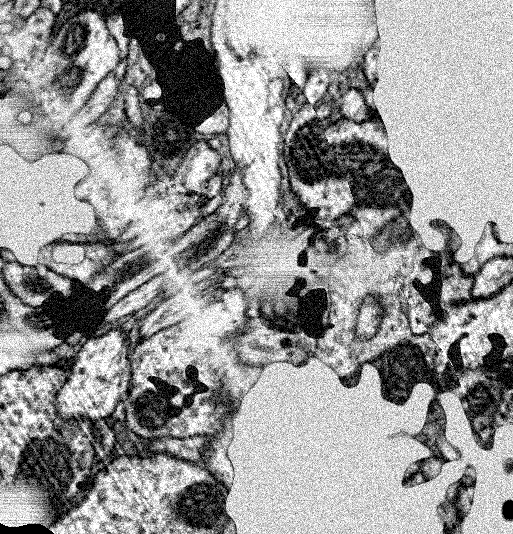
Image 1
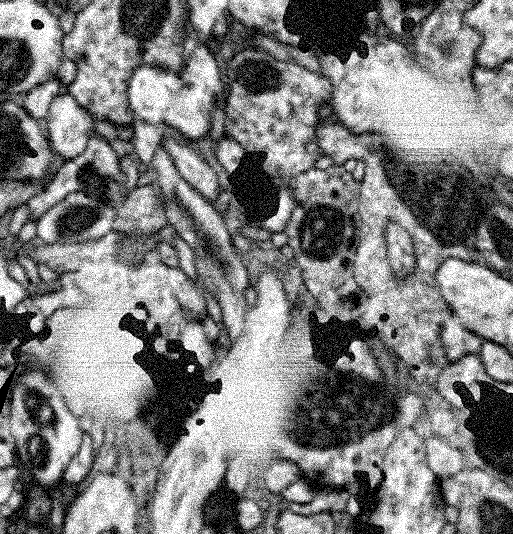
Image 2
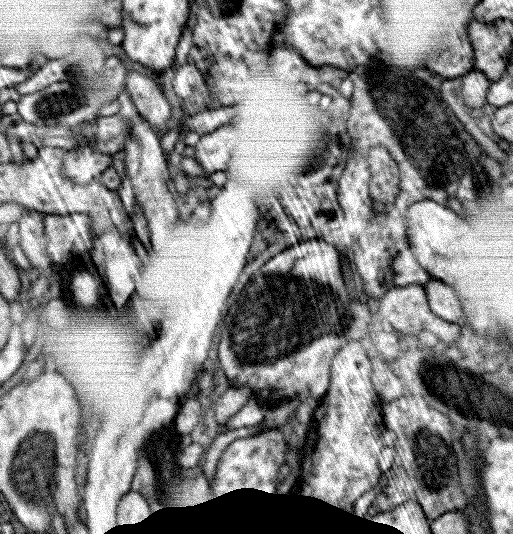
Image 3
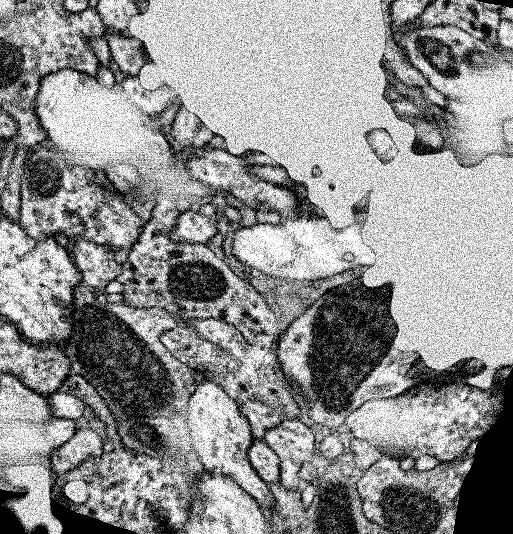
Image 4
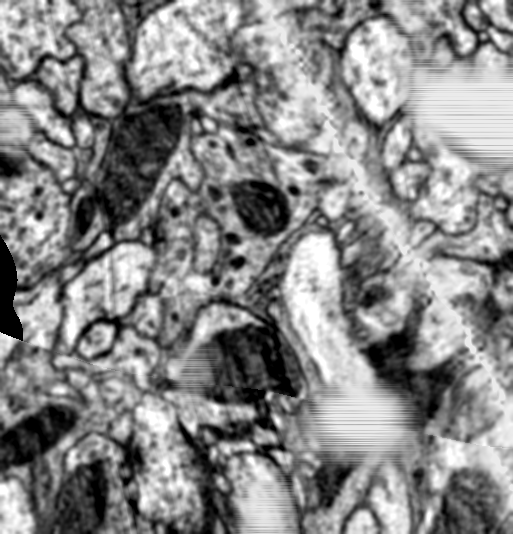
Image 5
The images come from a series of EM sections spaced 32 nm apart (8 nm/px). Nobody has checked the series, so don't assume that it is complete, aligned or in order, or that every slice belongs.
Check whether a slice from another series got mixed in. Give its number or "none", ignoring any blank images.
none

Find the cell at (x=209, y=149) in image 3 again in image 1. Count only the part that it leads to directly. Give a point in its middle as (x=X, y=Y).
(x=223, y=313)

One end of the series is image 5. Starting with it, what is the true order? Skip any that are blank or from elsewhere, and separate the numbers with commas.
5, 4, 3, 2, 1

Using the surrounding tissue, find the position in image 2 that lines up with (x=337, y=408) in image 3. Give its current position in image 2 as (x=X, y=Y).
(x=392, y=497)

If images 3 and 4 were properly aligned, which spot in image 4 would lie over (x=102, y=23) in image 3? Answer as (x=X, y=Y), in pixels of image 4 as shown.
(x=99, y=59)

